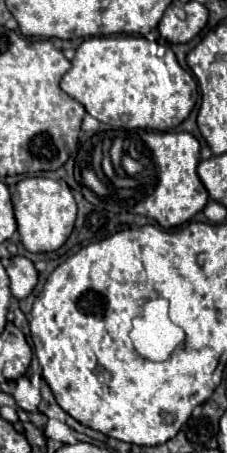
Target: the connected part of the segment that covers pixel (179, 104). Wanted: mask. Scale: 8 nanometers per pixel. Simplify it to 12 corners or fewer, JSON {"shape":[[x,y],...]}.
{"shape":[[82,41],[60,87],[102,123],[178,127],[199,97],[170,45]]}

